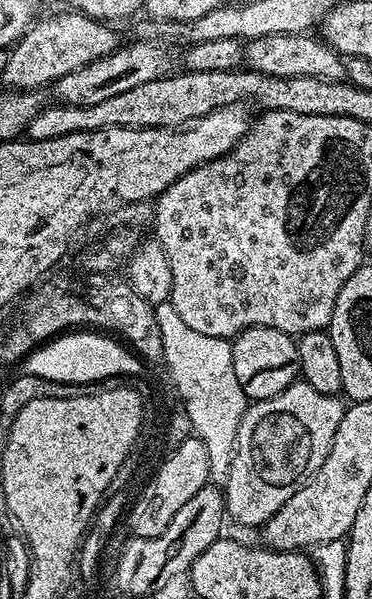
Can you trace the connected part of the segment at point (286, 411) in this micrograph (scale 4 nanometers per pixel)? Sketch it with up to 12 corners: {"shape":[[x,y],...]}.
{"shape":[[303,381],[250,402],[223,484],[260,528],[323,465],[345,409]]}

